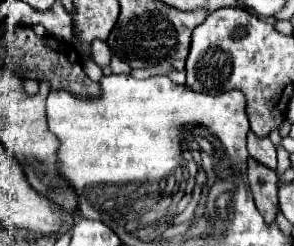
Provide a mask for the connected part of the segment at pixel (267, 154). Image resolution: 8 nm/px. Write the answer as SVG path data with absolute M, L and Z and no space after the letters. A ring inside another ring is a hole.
M249 133L247 137L247 149L249 155L253 159L257 159L259 163L263 163L269 169L277 167L277 153L275 153L275 145L271 143L269 137L255 137L253 133Z

